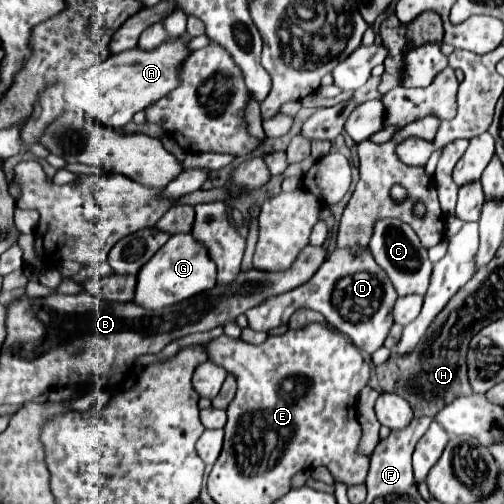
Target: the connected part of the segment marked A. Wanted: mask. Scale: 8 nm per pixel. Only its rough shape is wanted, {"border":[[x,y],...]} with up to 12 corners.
{"border":[[186,38],[84,70],[66,104],[118,130],[176,88]]}

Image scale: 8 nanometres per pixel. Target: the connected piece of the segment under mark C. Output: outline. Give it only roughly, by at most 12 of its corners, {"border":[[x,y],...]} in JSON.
{"border":[[378,220],[370,252],[400,298],[426,294],[432,262],[410,224]]}

